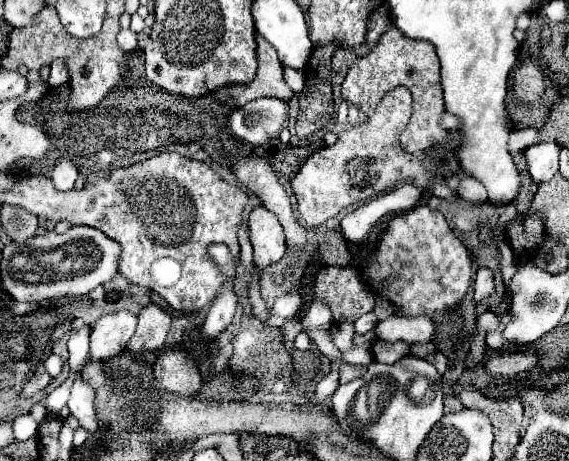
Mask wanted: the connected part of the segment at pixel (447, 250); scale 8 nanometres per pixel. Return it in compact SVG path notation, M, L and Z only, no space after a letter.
M427 204L415 206L395 218L389 220L383 238L377 244L377 250L367 258L367 266L361 272L361 280L365 288L377 292L387 298L403 316L433 316L435 312L443 312L453 308L463 300L471 286L471 258L463 242L453 234L445 216Z

